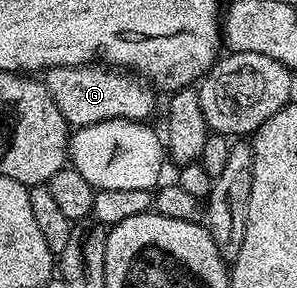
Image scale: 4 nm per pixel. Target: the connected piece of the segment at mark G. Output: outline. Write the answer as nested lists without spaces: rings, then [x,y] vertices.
[[[60,66],[47,68],[44,83],[52,102],[56,102],[60,114],[64,114],[67,124],[83,128],[105,120],[149,121],[154,112],[155,89],[147,81],[125,70],[111,70],[106,66]]]

